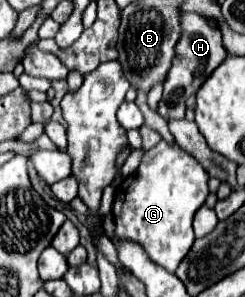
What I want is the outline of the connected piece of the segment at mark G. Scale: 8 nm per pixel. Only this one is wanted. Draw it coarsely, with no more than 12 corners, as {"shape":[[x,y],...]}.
{"shape":[[162,139],[116,187],[116,239],[174,273],[208,171]]}

